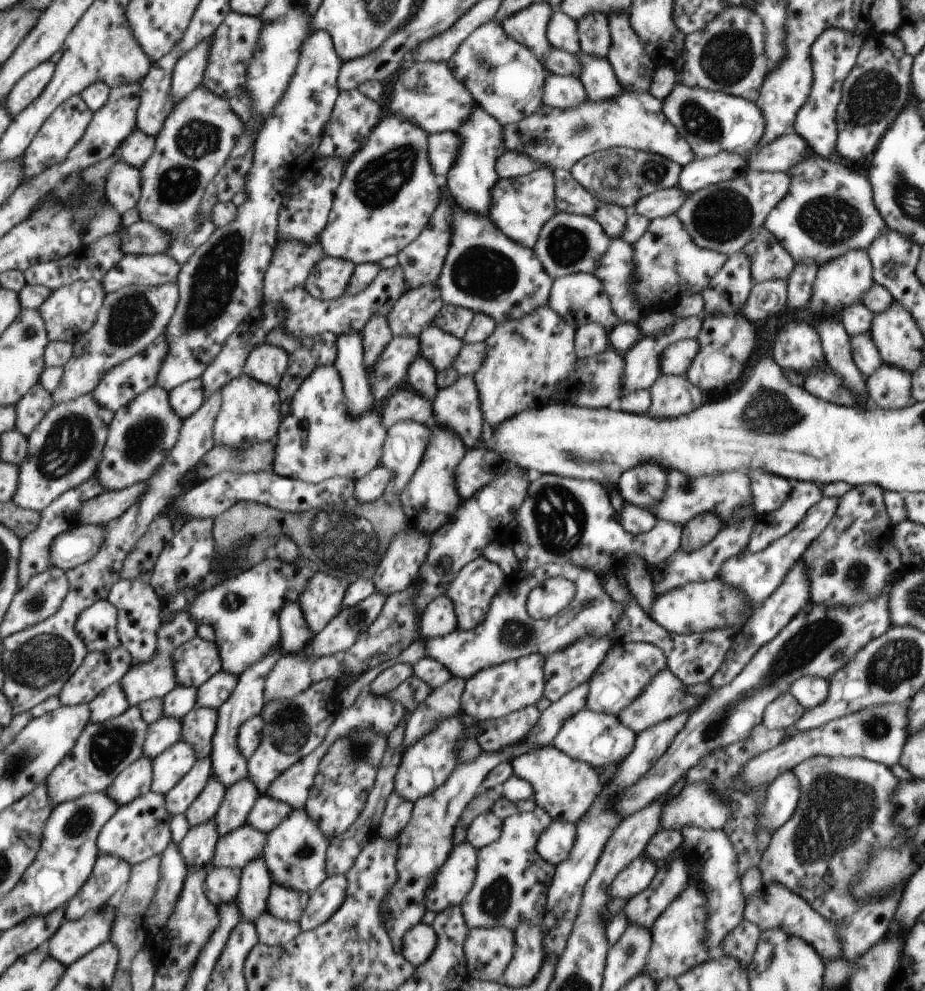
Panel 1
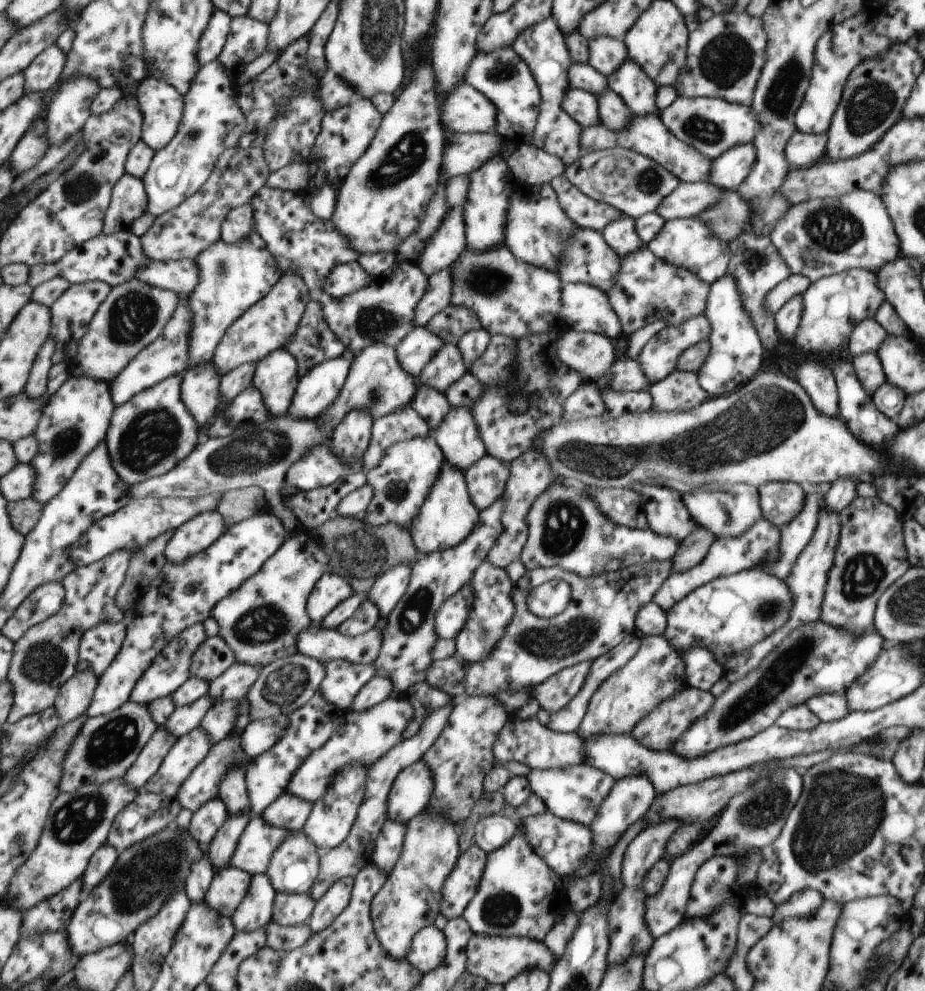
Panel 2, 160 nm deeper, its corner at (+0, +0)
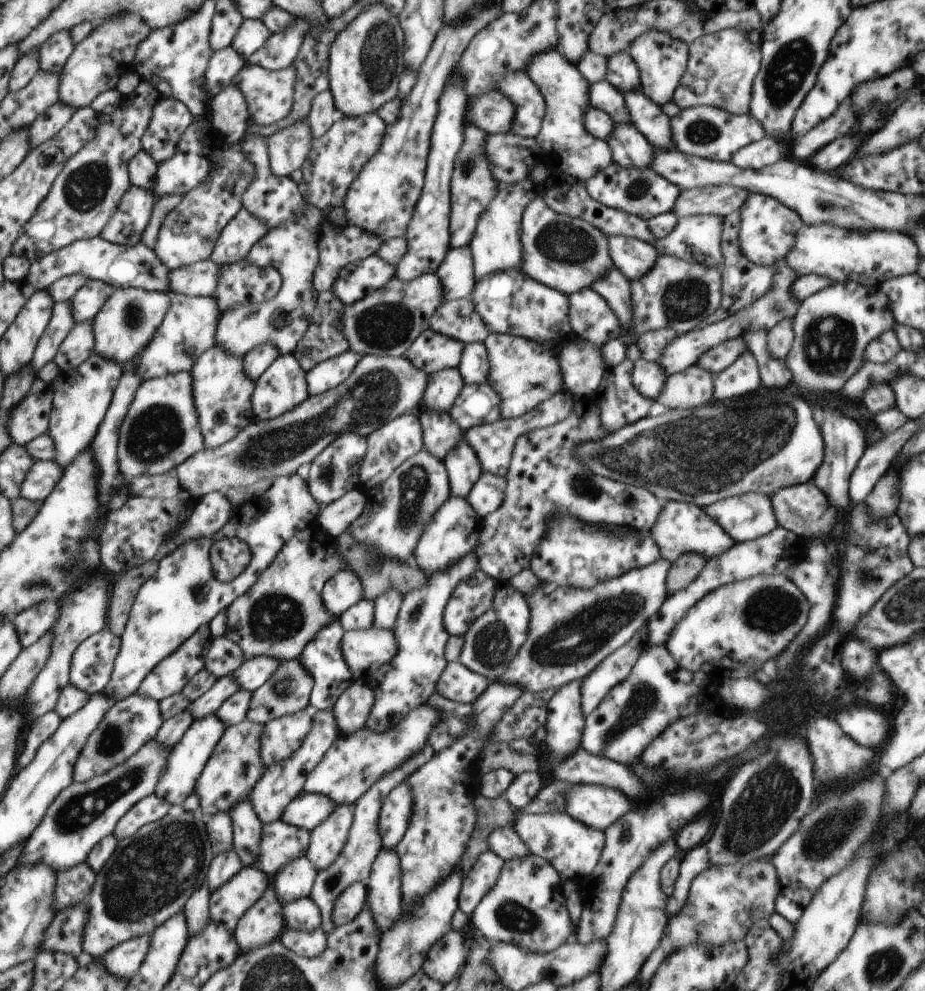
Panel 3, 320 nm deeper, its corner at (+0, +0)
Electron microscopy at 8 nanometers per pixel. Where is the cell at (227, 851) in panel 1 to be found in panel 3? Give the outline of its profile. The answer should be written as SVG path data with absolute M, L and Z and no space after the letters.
M282 820L263 824L259 859L256 868L271 878L293 860L304 857L310 842L310 831Z

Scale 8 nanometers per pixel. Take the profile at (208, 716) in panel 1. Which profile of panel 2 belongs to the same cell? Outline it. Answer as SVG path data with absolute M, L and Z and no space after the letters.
M216 701L204 714L199 727L206 732L210 744L217 744L234 730L236 716L238 716L238 701Z

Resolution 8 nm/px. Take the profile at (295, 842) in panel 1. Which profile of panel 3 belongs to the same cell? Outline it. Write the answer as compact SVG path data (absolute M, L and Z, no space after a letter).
M306 856L284 865L271 878L277 899L282 905L287 905L295 900L310 897L316 875L317 870Z

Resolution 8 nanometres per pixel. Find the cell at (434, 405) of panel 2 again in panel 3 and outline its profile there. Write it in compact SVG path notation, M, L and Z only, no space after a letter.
M423 408L418 413L423 428L424 450L443 462L446 455L459 445L464 431L449 413L426 411Z

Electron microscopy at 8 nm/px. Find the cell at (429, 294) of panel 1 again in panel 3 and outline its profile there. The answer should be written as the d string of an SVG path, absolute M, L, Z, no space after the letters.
M469 245L450 249L436 274L445 292L443 300L463 299L470 296L477 280Z

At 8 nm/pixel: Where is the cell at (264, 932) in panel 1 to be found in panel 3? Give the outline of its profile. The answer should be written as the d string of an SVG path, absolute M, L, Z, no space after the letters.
M320 926L312 932L286 928L280 936L281 943L300 956L314 958L327 948L327 934Z

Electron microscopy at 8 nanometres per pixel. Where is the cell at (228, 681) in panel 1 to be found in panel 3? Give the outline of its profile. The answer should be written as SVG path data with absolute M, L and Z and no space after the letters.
M259 656L250 660L244 659L242 666L237 668L233 675L241 686L240 689L253 693L274 674L281 664L282 662L274 657L267 656Z

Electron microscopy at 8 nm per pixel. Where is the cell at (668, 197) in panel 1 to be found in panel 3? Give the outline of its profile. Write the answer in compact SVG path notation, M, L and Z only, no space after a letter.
M710 185L680 191L673 209L678 218L688 215L718 215L724 218L740 210L749 199L749 191L732 185Z

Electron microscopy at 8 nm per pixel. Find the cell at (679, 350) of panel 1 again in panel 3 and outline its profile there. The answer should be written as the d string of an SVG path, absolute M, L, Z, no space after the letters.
M744 337L727 340L706 351L696 365L713 374L718 374L728 368L740 355L743 355L748 350L749 346Z

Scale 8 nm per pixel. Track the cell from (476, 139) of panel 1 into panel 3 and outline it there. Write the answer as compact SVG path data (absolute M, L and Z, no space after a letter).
M499 182L496 196L482 213L469 244L477 281L500 271L512 271L513 269L521 271L521 220L525 208L532 200L534 200L533 195L529 194L520 183L509 185Z

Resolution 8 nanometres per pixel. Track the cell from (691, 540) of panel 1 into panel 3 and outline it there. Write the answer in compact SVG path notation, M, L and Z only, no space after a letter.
M688 553L673 562L666 579L668 594L684 590L691 582L694 582L699 572L702 572L706 561L702 555Z

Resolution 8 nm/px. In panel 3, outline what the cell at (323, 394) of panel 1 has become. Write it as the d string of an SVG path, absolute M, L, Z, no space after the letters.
M349 349L338 356L320 361L312 370L307 371L309 396L336 388L352 374L361 358L357 352Z

